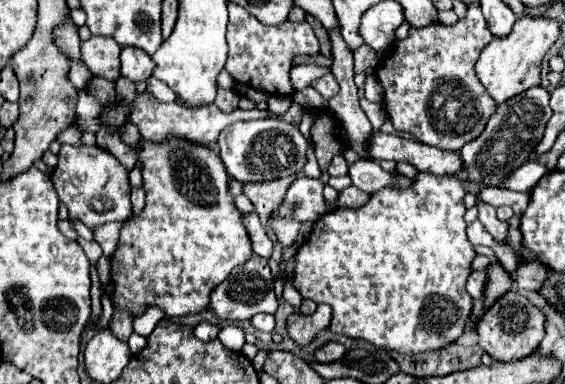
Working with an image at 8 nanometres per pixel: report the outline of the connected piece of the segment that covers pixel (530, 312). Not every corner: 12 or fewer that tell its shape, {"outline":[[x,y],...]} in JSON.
{"outline":[[507,292],[479,320],[481,348],[521,360],[545,336],[545,316]]}

